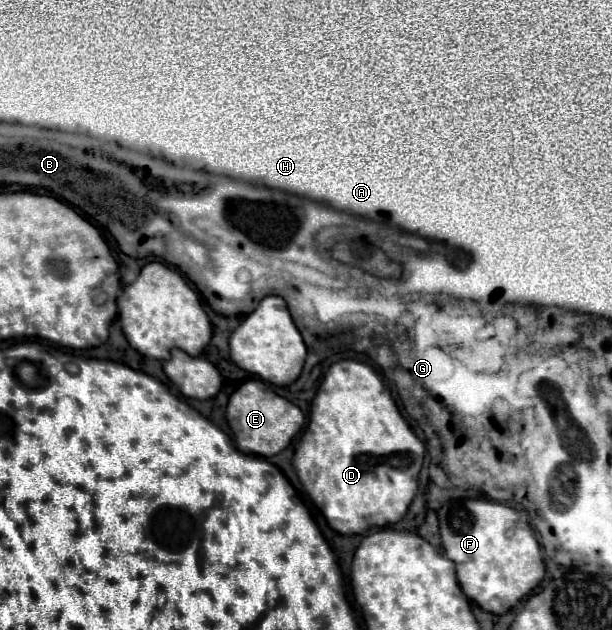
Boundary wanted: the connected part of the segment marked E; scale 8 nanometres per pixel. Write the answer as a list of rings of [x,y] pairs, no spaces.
[[[259,379],[245,381],[231,397],[227,405],[227,423],[235,435],[235,443],[239,451],[249,453],[249,455],[261,455],[261,457],[273,457],[279,451],[283,451],[289,441],[299,433],[303,427],[305,415],[297,405],[291,401],[279,397],[273,393],[267,383]]]

